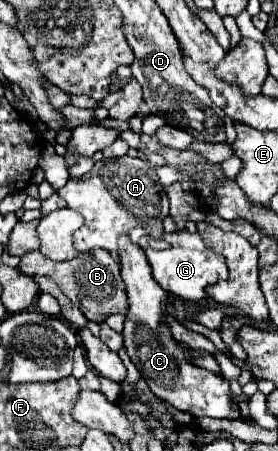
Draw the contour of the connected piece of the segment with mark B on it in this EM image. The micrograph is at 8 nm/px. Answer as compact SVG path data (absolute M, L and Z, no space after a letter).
M105 249L79 253L75 259L69 261L51 261L49 257L43 257L41 251L31 251L21 257L19 271L25 275L51 277L89 321L103 323L105 317L113 313L121 313L121 315L127 313L127 295L125 295L125 283L119 273L119 265L111 259L109 251Z

